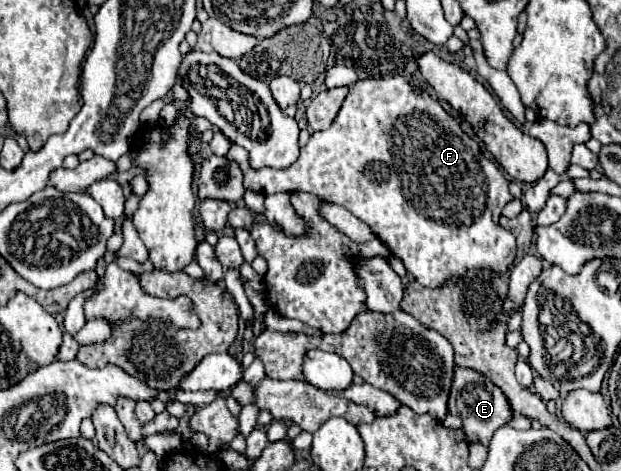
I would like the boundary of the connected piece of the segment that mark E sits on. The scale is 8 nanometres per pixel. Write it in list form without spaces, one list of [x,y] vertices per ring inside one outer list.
[[[455,367],[453,385],[449,393],[449,413],[461,417],[467,439],[479,441],[483,445],[487,445],[493,433],[511,419],[511,407],[507,405],[507,399],[501,393],[501,389],[493,385],[489,379],[485,379],[483,375],[479,375],[477,371],[461,369],[461,367]]]

